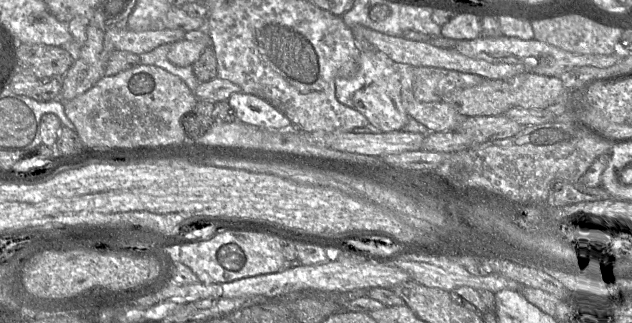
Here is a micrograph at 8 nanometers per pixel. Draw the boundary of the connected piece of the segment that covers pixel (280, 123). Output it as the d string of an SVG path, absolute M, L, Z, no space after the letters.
M243 92L234 93L227 100L235 110L237 120L265 129L280 129L291 125L291 121L264 99Z

